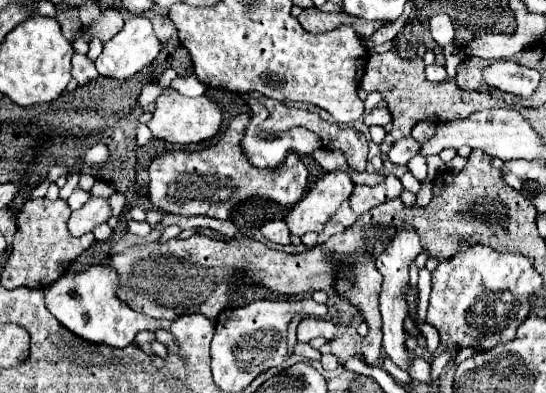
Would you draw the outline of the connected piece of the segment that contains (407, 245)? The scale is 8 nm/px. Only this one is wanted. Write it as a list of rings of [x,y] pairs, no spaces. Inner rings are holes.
[[[400,226],[400,234],[396,234],[396,238],[392,238],[392,242],[388,242],[388,246],[380,254],[380,258],[376,258],[376,268],[384,276],[384,284],[382,284],[382,292],[380,292],[380,312],[382,312],[382,320],[384,320],[384,326],[382,326],[384,350],[390,356],[390,360],[404,370],[408,370],[410,362],[416,356],[414,352],[408,352],[404,346],[406,332],[404,332],[402,322],[408,316],[408,308],[404,302],[404,288],[408,286],[408,266],[420,252],[422,252],[422,246],[420,246],[420,238],[416,238],[416,232],[410,226]]]

